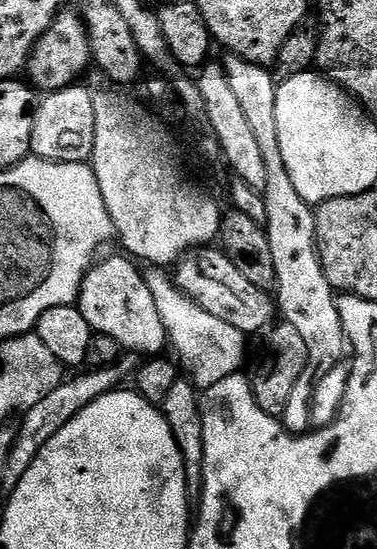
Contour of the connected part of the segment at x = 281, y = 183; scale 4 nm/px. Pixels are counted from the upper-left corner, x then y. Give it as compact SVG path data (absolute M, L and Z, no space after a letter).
M228 53L226 57L221 64L229 76L229 84L237 95L241 109L245 111L245 120L249 120L249 128L253 128L253 136L257 136L261 156L265 156L267 186L262 190L267 209L265 231L276 266L277 310L282 321L293 324L293 328L301 332L305 348L309 348L305 372L301 372L297 385L293 387L293 393L289 395L289 405L285 407L281 419L290 434L305 434L312 429L313 392L321 376L327 375L334 366L344 361L349 343L341 324L337 291L329 284L329 280L325 280L319 251L315 248L315 211L312 203L305 201L297 192L297 188L293 188L293 180L289 180L285 160L281 160L275 111L276 79L266 66L258 66L232 53Z

